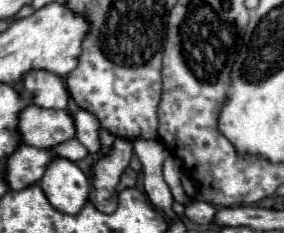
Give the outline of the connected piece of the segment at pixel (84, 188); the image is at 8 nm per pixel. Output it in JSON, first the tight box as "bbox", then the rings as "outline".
{"bbox":[39,157,91,213],"outline":[[[55,157],[39,181],[49,203],[63,213],[77,213],[89,199],[91,184],[69,159]]]}

